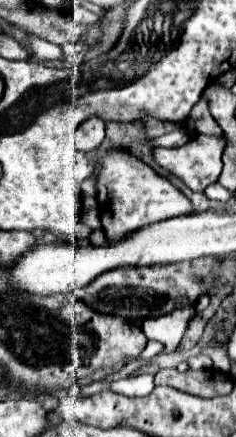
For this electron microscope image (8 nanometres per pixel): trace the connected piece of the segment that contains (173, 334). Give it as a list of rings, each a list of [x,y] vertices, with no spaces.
[[[186,303],[170,313],[150,317],[142,321],[144,333],[148,339],[162,341],[166,345],[166,351],[174,351],[180,345],[180,339],[184,337],[188,323],[196,317],[196,309],[192,303]]]

